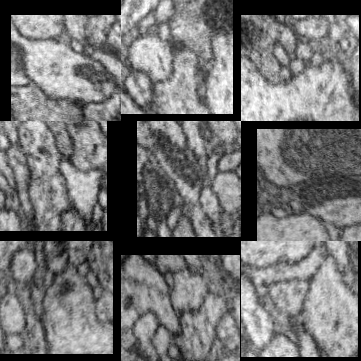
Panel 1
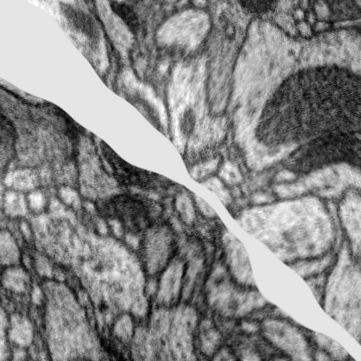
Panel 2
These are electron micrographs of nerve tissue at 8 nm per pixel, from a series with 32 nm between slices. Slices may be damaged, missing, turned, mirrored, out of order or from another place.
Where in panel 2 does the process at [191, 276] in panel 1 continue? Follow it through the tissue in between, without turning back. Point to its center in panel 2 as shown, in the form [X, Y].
[171, 275]

